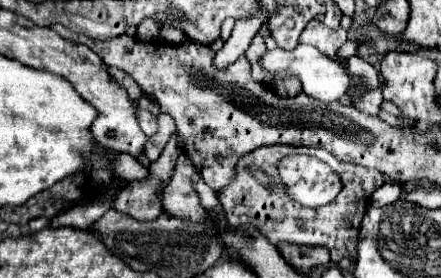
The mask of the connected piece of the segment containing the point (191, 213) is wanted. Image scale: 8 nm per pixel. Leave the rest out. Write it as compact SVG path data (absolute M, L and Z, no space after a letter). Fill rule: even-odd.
M180 155L176 163L176 173L170 183L170 187L162 193L164 211L170 215L178 215L184 219L202 219L206 217L204 207L200 205L200 199L196 191L190 185L190 177L194 173L194 165L190 163L188 155Z

